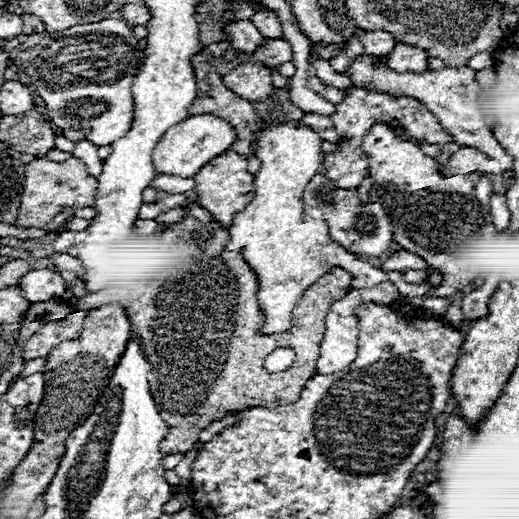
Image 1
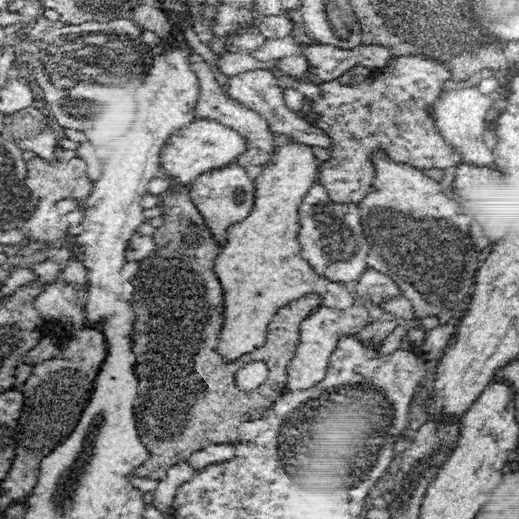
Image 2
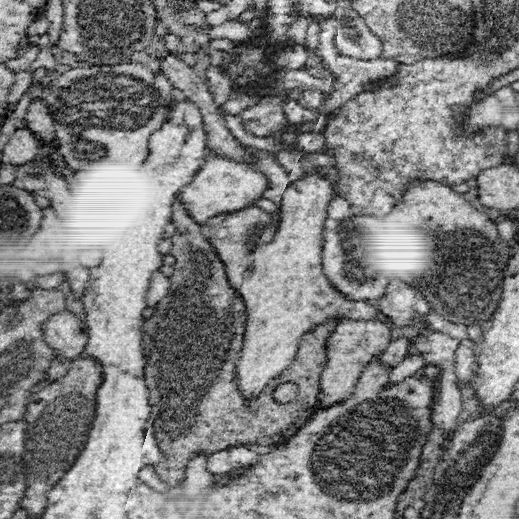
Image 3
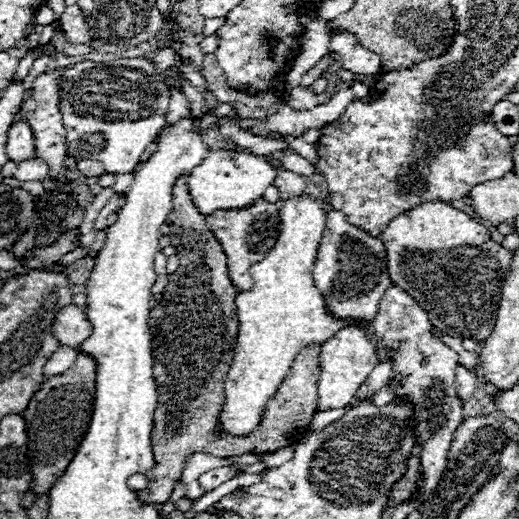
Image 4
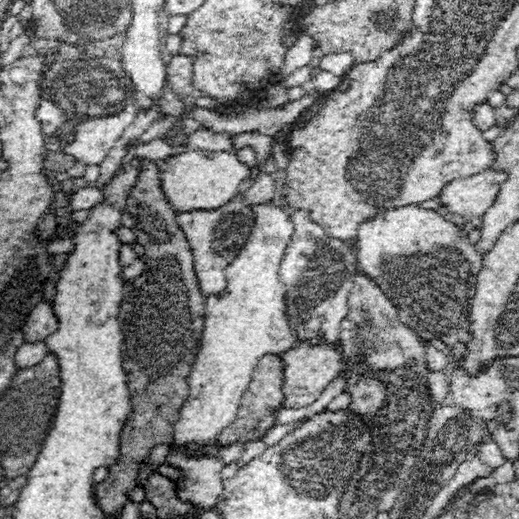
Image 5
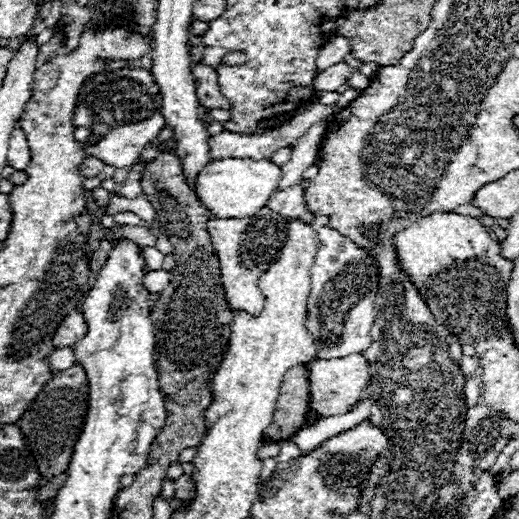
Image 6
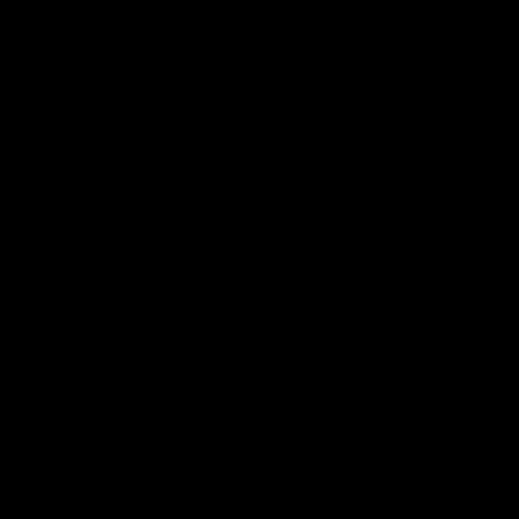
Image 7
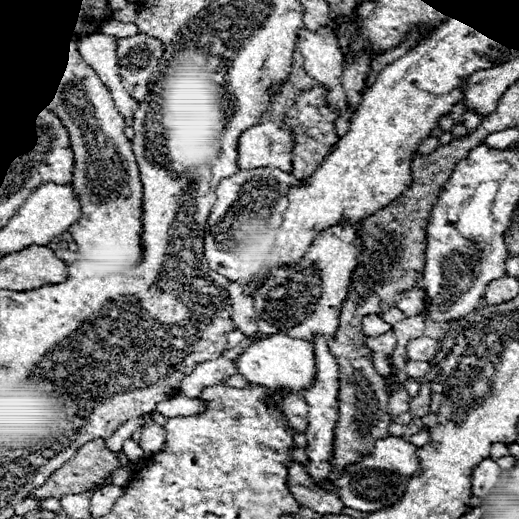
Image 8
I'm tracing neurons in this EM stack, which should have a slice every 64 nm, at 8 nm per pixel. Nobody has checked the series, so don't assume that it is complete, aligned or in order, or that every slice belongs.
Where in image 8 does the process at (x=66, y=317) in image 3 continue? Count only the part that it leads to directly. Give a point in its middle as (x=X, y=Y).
(x=496, y=291)

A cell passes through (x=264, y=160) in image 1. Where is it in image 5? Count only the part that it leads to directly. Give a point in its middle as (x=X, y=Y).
(x=251, y=320)

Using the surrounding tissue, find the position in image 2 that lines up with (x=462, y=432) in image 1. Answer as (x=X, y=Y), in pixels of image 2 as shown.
(x=427, y=457)

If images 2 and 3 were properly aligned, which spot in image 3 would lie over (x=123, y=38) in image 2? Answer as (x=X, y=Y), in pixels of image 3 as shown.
(x=133, y=79)

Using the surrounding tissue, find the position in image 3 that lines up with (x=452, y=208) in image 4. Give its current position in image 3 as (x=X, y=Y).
(x=456, y=198)

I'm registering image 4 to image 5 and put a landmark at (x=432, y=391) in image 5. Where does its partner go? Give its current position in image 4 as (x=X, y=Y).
(x=464, y=394)

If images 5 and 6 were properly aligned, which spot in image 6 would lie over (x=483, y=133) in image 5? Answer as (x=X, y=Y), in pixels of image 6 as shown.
(x=513, y=135)

